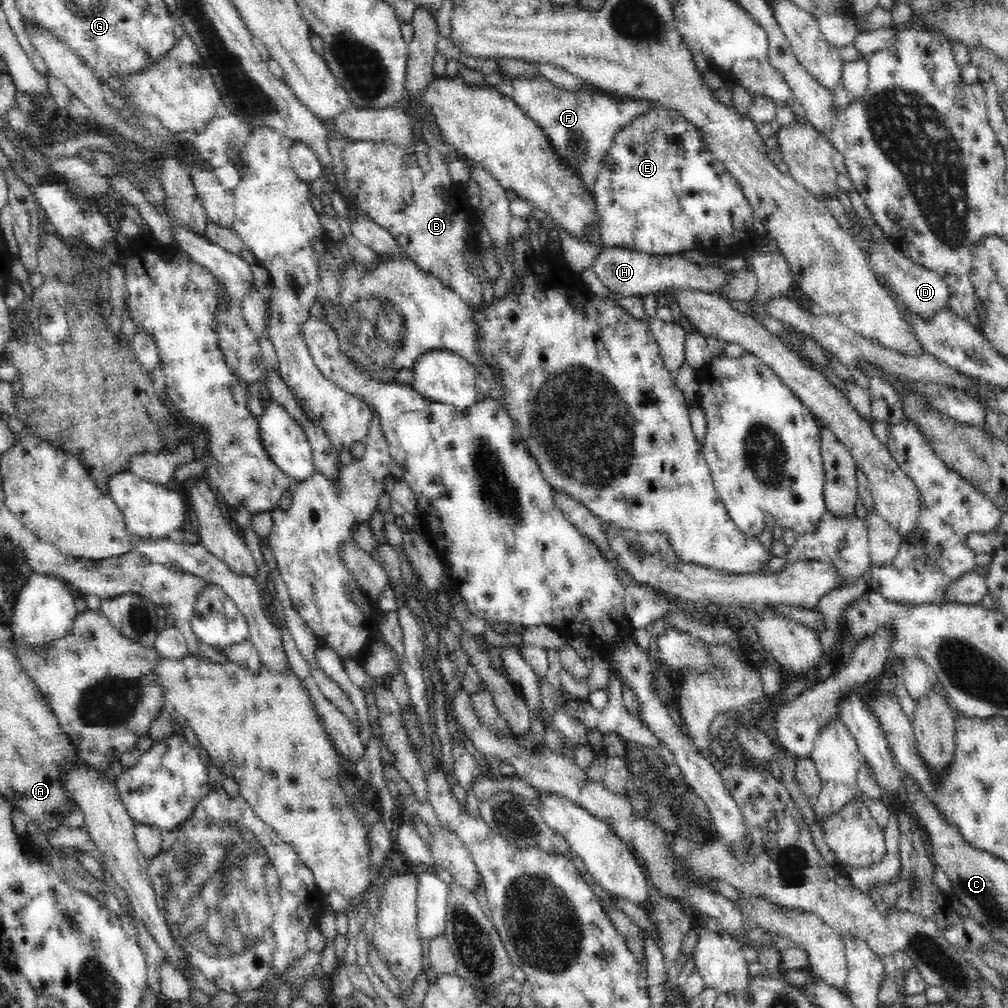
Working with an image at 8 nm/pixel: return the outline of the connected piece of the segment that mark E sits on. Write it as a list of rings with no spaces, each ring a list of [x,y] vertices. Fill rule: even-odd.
[[[650,105],[646,112],[618,129],[592,189],[601,216],[601,241],[608,247],[666,256],[694,250],[698,240],[702,250],[714,250],[756,237],[754,209],[738,181],[715,160],[701,130],[678,111],[662,105]]]

